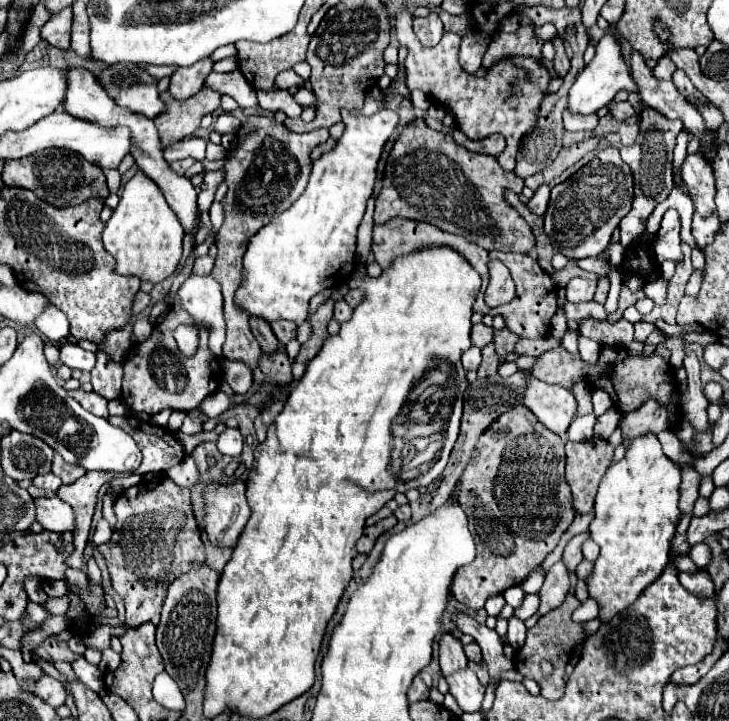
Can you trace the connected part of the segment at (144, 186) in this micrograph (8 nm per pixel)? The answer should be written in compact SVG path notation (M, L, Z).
M138 169L136 175L124 185L122 199L102 233L104 249L116 259L116 271L120 275L136 275L142 281L164 281L176 271L182 255L182 237L184 229L176 221L176 215L160 193L160 187Z

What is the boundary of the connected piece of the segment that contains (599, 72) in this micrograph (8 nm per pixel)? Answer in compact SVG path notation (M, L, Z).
M604 35L596 45L596 57L584 67L584 71L576 77L574 85L570 87L570 91L568 91L568 107L566 109L570 113L582 113L582 115L596 113L598 109L606 107L620 89L636 91L636 85L630 79L630 73L628 73L628 67L624 63L624 57L620 53L618 41L612 35Z

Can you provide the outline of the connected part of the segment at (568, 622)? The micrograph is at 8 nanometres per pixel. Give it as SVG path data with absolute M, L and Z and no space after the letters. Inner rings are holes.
M570 593L566 597L564 605L560 605L560 609L550 611L532 629L528 629L528 639L526 639L524 647L518 649L516 655L514 655L514 667L516 667L516 671L520 675L524 675L524 677L534 679L540 685L540 689L542 689L540 695L546 697L546 699L560 699L564 695L564 685L566 685L564 683L564 667L566 667L566 663L568 663L570 653L574 651L574 647L586 639L584 625L572 621L572 613L580 605L582 603ZM544 659L552 661L552 665L554 665L554 673L550 677L544 677L542 671L540 671L540 661L544 661Z

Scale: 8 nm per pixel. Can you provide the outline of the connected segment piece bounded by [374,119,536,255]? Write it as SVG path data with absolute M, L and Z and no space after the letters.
M414 119L404 127L388 157L382 191L376 199L374 221L386 223L400 215L462 235L488 251L496 249L526 255L536 245L534 233L504 199L508 189L522 193L524 181L516 173L504 171L496 157L472 153L456 145L452 135L432 131L426 127L424 119Z

